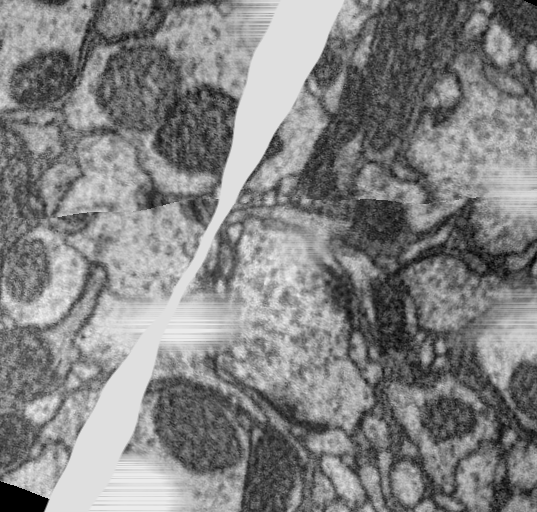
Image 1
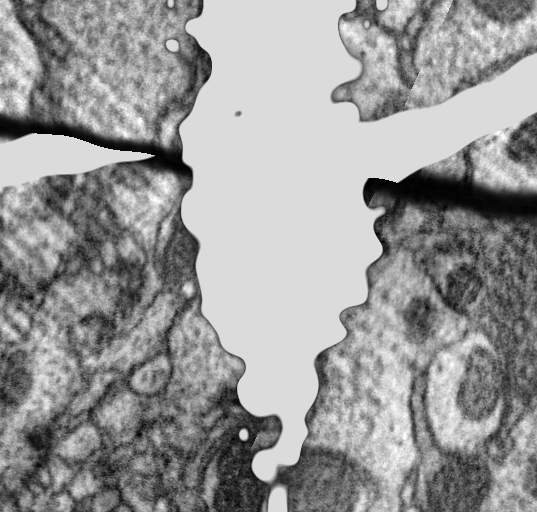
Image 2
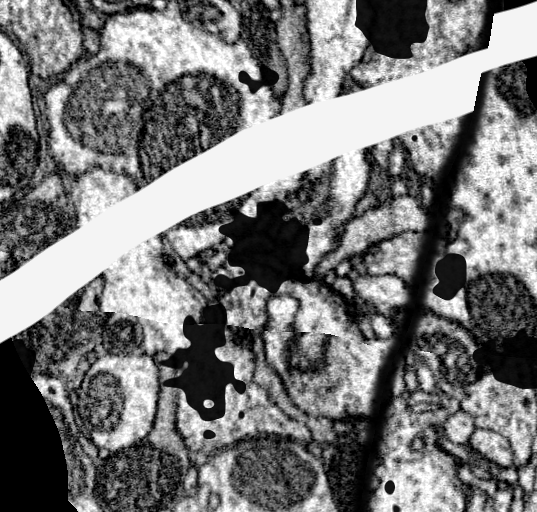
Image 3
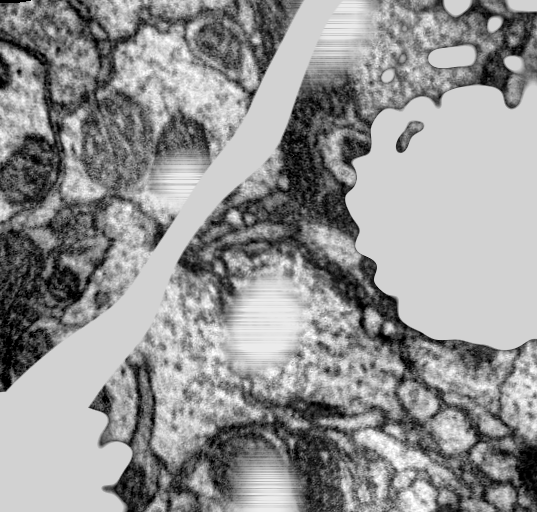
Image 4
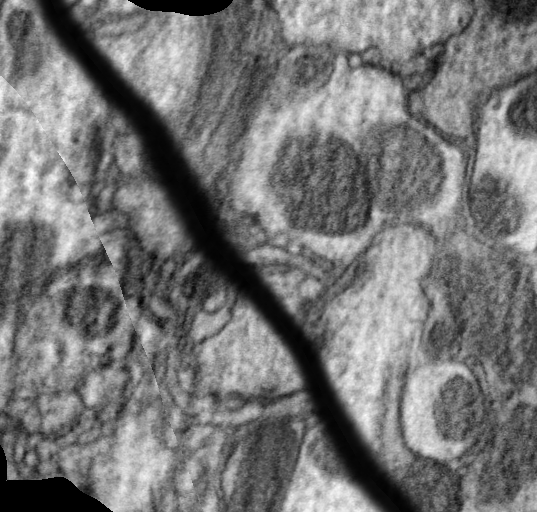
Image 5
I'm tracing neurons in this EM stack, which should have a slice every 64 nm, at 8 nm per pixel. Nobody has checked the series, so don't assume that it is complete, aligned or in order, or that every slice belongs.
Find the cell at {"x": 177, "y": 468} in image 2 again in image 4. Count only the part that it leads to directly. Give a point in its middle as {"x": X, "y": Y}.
{"x": 379, "y": 471}

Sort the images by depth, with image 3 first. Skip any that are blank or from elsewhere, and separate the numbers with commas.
3, 5, 1, 4, 2

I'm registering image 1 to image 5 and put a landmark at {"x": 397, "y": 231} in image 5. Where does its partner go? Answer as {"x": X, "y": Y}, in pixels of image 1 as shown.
{"x": 122, "y": 142}

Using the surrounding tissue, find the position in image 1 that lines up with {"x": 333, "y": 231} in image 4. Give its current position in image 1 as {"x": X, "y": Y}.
{"x": 352, "y": 237}

